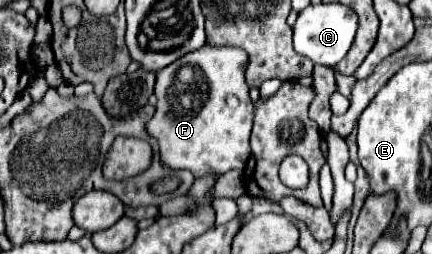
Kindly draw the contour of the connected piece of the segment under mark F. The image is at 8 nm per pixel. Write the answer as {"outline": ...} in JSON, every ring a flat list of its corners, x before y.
{"outline":[[205,44,157,72,157,112,147,122,147,130,159,140,165,166,187,168,195,178,245,168,255,112,245,70,247,54,241,48]]}

